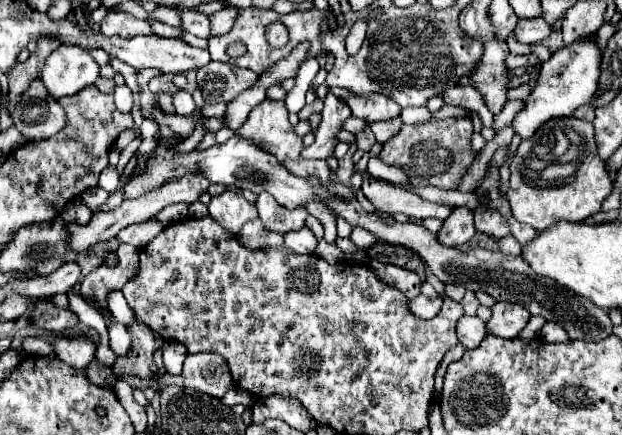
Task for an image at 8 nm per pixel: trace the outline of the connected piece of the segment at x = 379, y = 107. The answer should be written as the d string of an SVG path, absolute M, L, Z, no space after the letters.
M372 93L372 95L364 95L364 97L362 95L350 97L346 103L352 109L352 115L364 119L366 123L386 121L386 119L400 115L400 105L382 93Z

